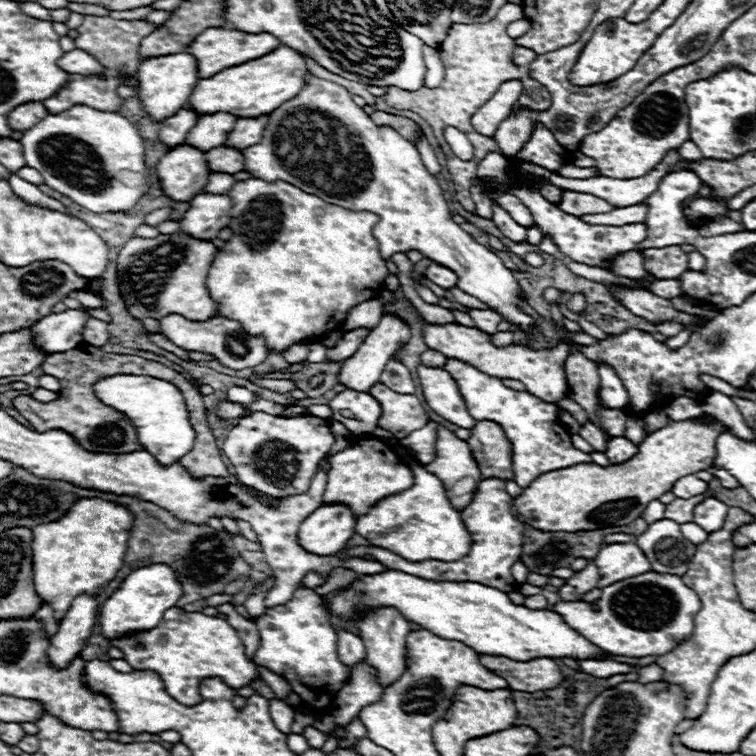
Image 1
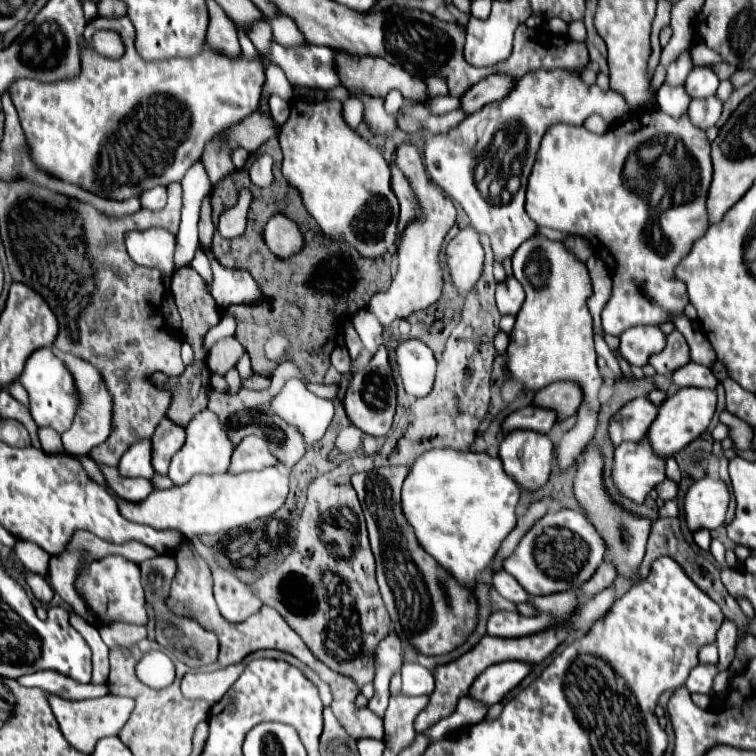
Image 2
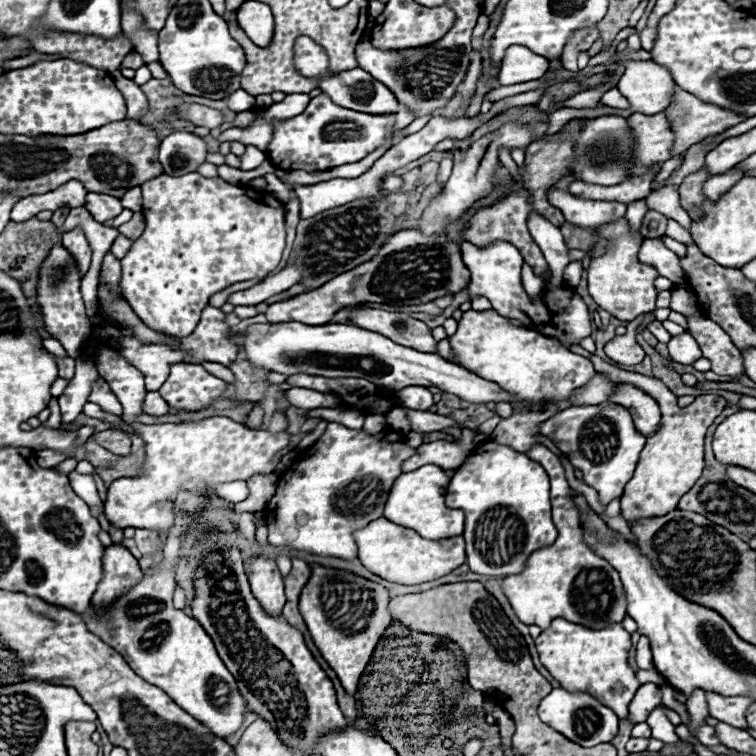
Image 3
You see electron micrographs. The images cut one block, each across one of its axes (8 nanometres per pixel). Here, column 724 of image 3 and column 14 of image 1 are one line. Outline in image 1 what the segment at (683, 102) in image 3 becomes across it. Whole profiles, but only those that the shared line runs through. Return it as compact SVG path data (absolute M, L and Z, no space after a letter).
M28 102L28 104L22 104L20 108L14 108L8 114L8 126L12 130L24 132L32 128L32 124L38 124L44 116L48 116L48 110L42 102Z

